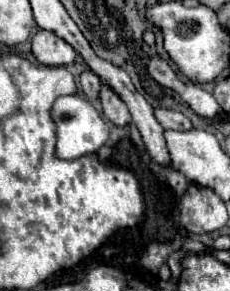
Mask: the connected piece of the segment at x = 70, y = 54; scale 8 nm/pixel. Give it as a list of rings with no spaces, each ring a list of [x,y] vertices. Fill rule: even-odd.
[[[37,31],[31,47],[35,59],[43,65],[71,65],[77,59],[77,51],[53,31]]]

